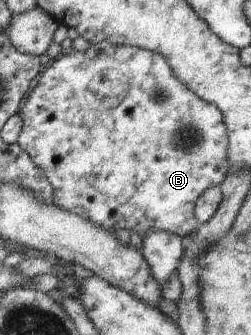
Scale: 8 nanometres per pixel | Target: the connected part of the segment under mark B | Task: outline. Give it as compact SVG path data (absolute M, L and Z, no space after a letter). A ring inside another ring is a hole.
M103 41L90 44L86 50L70 52L66 56L58 58L50 68L46 68L42 72L38 84L32 88L32 92L28 94L28 100L18 114L23 124L17 144L32 158L34 166L44 174L44 178L52 186L54 206L68 210L80 218L86 218L88 222L100 226L113 235L117 230L136 232L140 238L146 238L148 234L156 232L156 230L170 232L180 238L194 234L199 228L198 222L194 218L196 200L206 190L219 187L230 169L228 156L226 156L228 134L220 110L214 104L200 100L192 90L188 90L174 76L166 58L150 50L114 46L110 42Z

